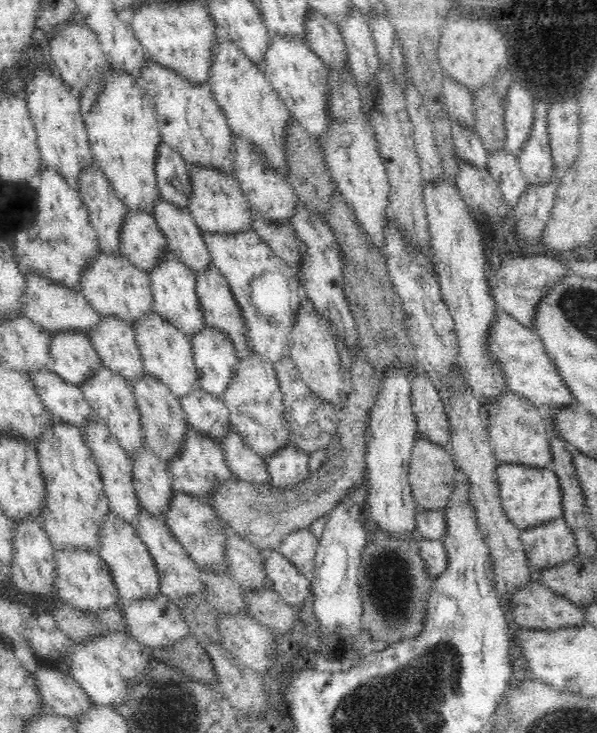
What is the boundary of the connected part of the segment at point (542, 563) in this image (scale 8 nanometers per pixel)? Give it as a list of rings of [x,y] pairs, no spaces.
[[[564,518],[522,529],[520,538],[529,564],[537,570],[561,567],[578,555],[576,539]]]

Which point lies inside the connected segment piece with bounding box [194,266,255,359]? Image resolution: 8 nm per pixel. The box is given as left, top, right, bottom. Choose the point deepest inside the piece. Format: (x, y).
(221, 311)

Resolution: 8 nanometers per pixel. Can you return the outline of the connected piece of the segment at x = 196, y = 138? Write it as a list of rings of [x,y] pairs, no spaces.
[[[149,59],[142,66],[140,81],[156,109],[163,142],[180,153],[189,164],[206,166],[233,176],[233,130],[229,128],[226,115],[215,100],[209,83],[191,84],[177,72]]]

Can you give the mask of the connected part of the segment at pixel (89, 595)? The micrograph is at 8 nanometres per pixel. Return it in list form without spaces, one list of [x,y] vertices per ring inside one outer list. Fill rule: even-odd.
[[[55,549],[54,560],[57,567],[54,584],[56,584],[58,599],[63,600],[72,608],[86,612],[98,612],[116,605],[120,597],[118,587],[111,576],[110,568],[98,552]]]

